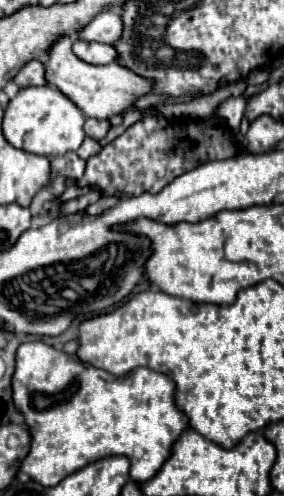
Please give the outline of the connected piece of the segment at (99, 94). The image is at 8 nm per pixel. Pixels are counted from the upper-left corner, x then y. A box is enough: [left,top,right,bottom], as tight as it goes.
[45,38,151,120]

